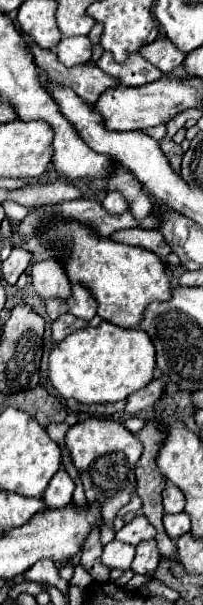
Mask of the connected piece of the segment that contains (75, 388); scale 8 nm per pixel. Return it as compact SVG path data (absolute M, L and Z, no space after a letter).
M101 321L99 327L85 327L85 329L73 331L63 341L55 343L49 355L49 379L57 389L57 393L63 399L75 399L87 405L125 399L133 391L139 391L141 387L145 387L153 379L153 371L155 371L155 347L149 335L141 329L121 329L107 321Z

